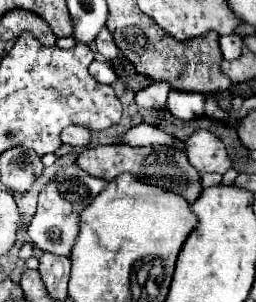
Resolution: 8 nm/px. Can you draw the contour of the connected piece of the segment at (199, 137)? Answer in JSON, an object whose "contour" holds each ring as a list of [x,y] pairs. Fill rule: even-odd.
{"contour":[[[194,131],[184,145],[190,165],[196,167],[200,173],[222,175],[232,167],[224,143],[210,131]]]}

